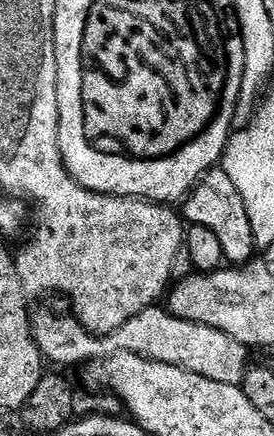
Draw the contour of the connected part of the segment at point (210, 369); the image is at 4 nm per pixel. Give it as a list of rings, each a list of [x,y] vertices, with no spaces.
[[[68,302],[46,303],[49,303],[46,307],[32,308],[29,325],[42,360],[49,362],[50,359],[61,367],[73,367],[76,363],[84,365],[126,351],[151,361],[163,361],[163,365],[187,369],[187,373],[199,373],[199,377],[208,377],[211,381],[223,381],[223,385],[239,385],[251,363],[250,348],[235,341],[235,337],[227,337],[227,333],[211,329],[211,325],[187,321],[161,305],[143,309],[143,313],[131,317],[131,321],[115,329],[115,333],[92,335],[73,314]]]

